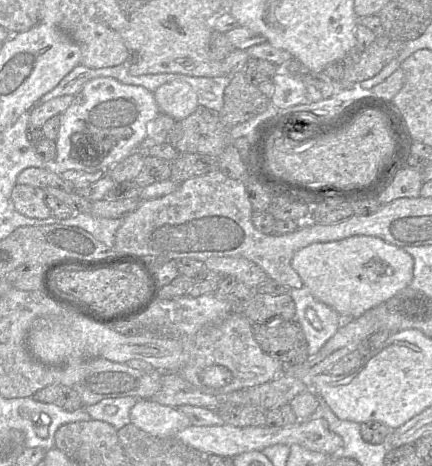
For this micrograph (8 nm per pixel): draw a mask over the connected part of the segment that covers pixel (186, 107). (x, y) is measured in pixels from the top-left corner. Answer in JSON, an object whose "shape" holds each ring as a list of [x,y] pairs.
{"shape":[[[172,81],[160,86],[153,96],[160,112],[180,121],[198,107],[198,95],[190,84],[183,81]]]}

